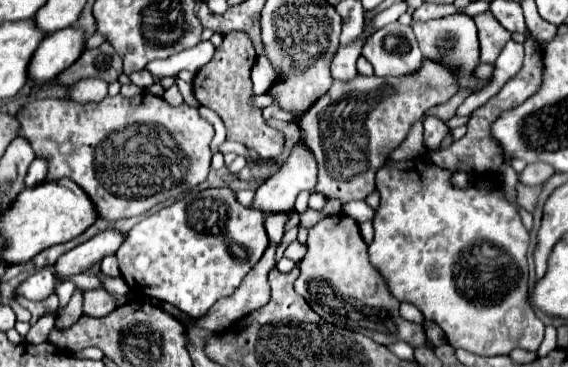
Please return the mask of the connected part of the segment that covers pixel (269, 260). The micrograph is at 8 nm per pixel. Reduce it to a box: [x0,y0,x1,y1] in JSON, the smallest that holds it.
[180,242,276,332]

